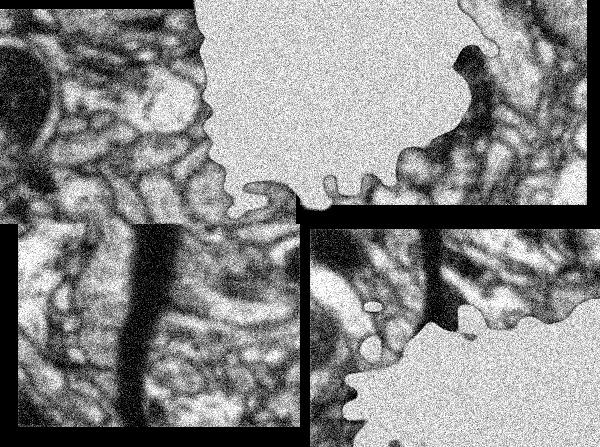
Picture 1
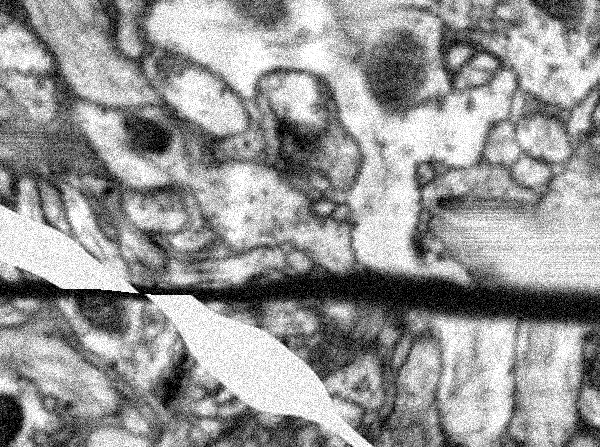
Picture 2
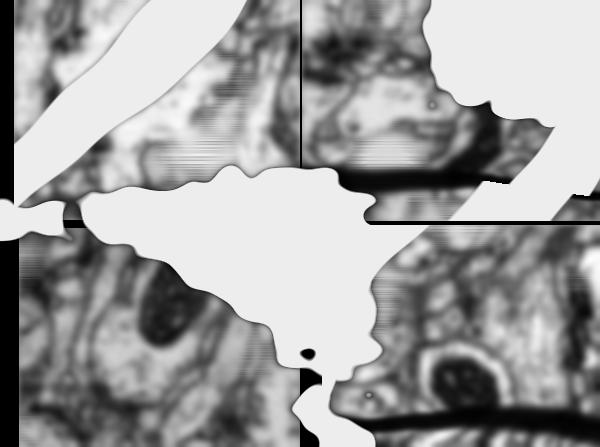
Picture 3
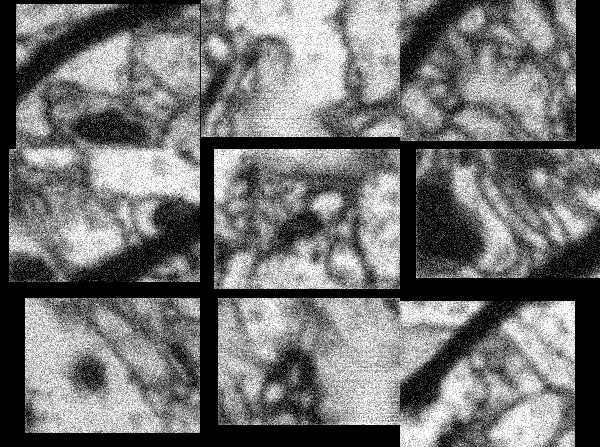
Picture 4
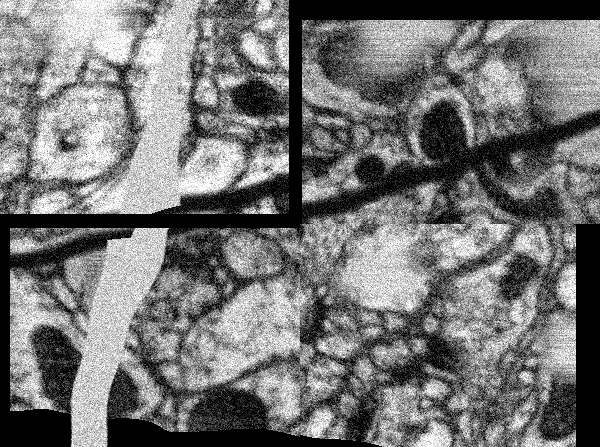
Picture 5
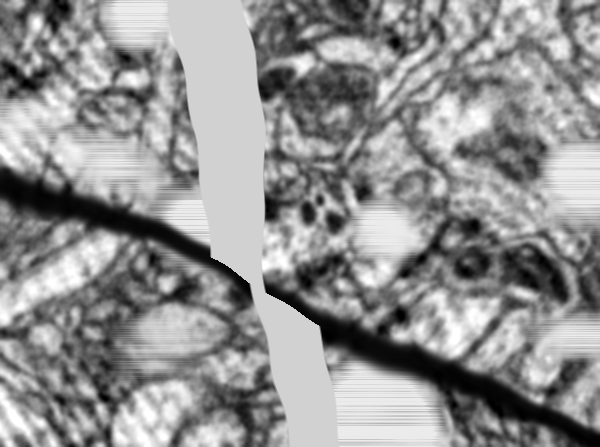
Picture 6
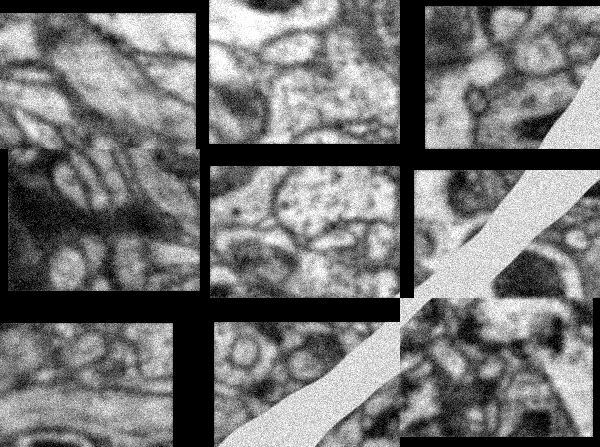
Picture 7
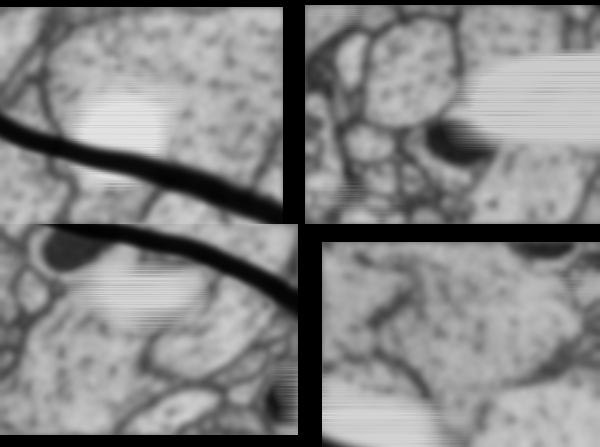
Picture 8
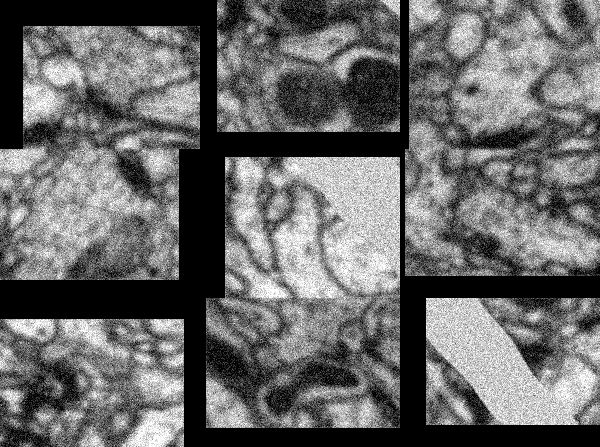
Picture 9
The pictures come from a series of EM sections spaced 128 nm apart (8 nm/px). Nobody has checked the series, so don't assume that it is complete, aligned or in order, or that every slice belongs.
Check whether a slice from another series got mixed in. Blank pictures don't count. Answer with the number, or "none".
8

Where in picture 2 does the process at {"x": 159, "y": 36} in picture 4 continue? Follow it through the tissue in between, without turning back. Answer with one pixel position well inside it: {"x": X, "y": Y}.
{"x": 541, "y": 138}

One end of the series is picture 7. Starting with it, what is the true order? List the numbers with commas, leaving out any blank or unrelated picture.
7, 2, 4, 3, 1, 9, 6, 5

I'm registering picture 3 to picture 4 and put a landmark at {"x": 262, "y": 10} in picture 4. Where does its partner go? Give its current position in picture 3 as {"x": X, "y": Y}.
{"x": 174, "y": 121}

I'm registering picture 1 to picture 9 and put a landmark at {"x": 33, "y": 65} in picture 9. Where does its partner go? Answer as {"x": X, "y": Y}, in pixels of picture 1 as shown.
{"x": 508, "y": 320}

